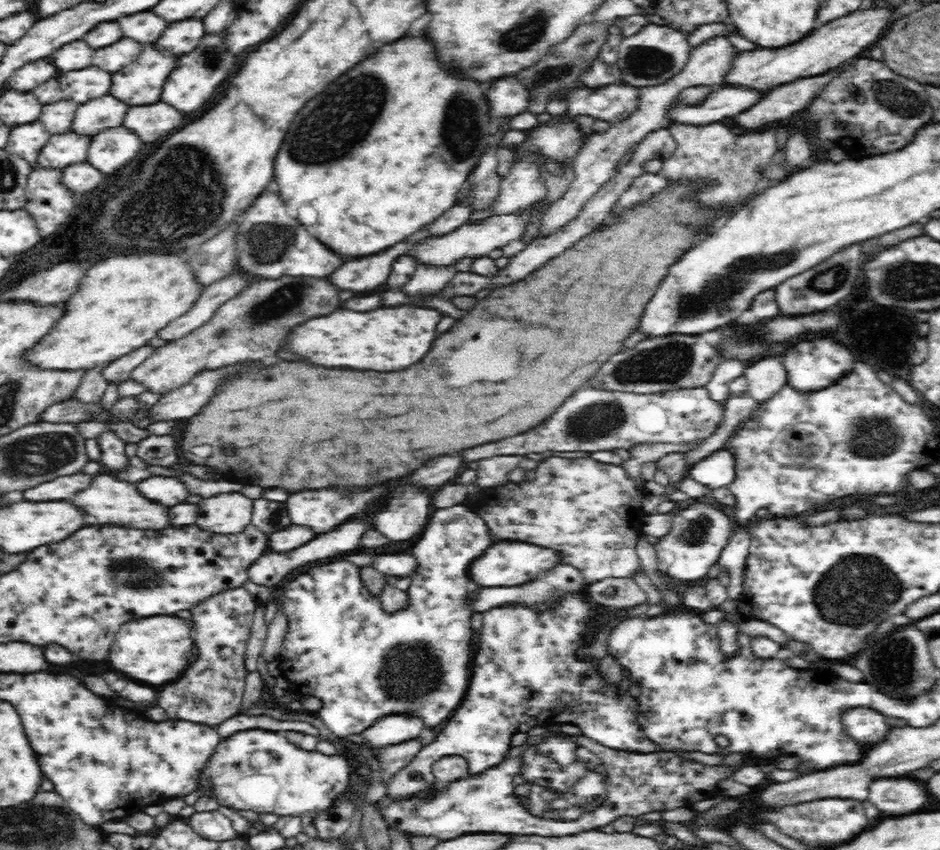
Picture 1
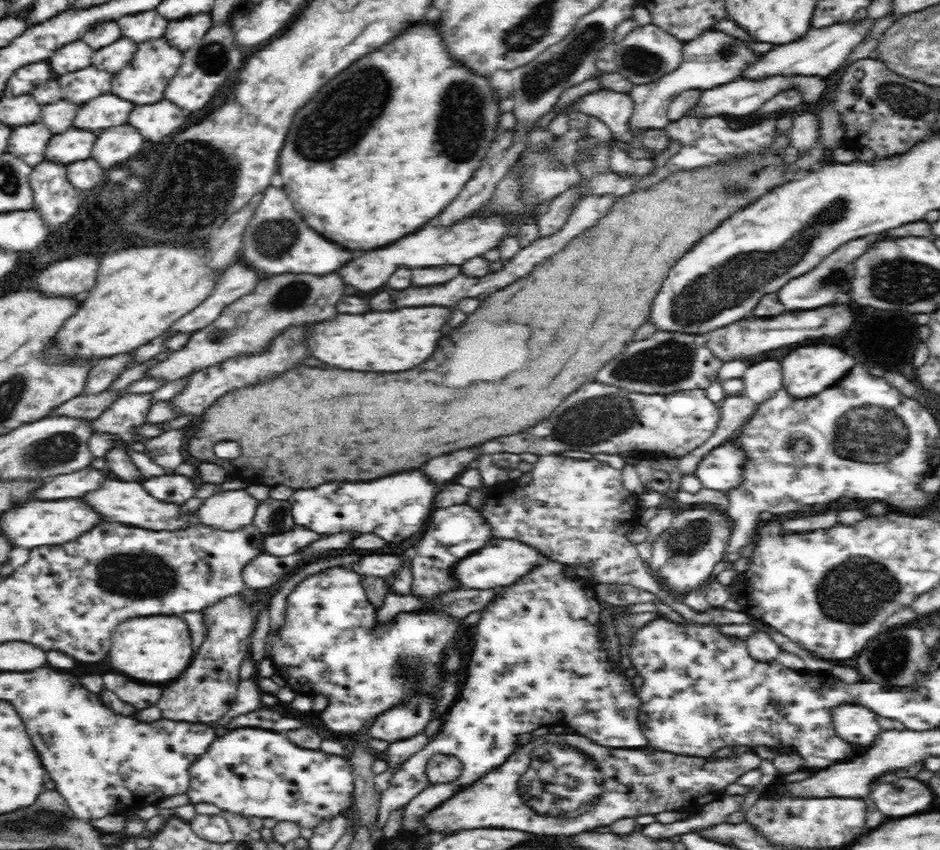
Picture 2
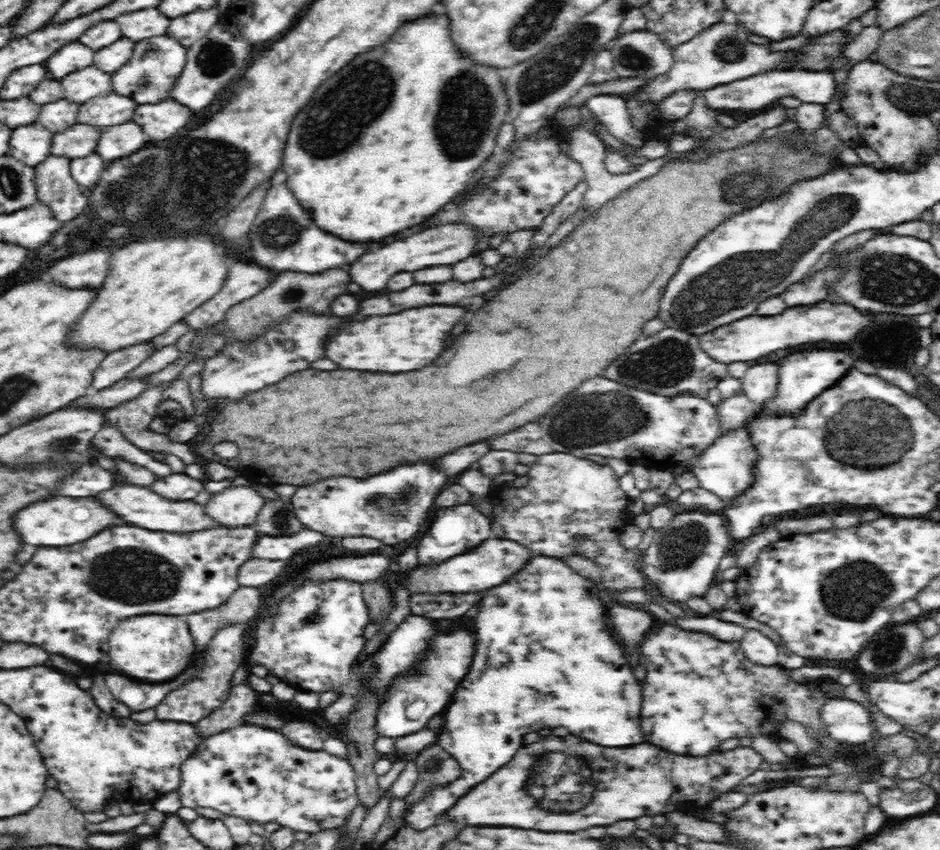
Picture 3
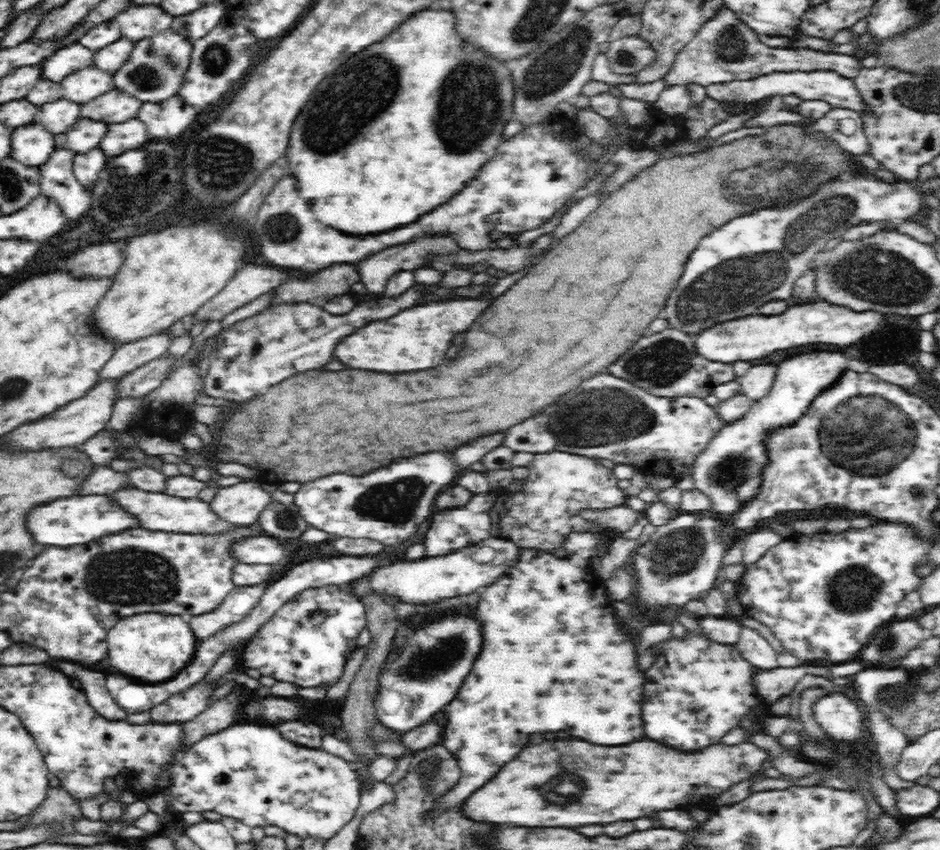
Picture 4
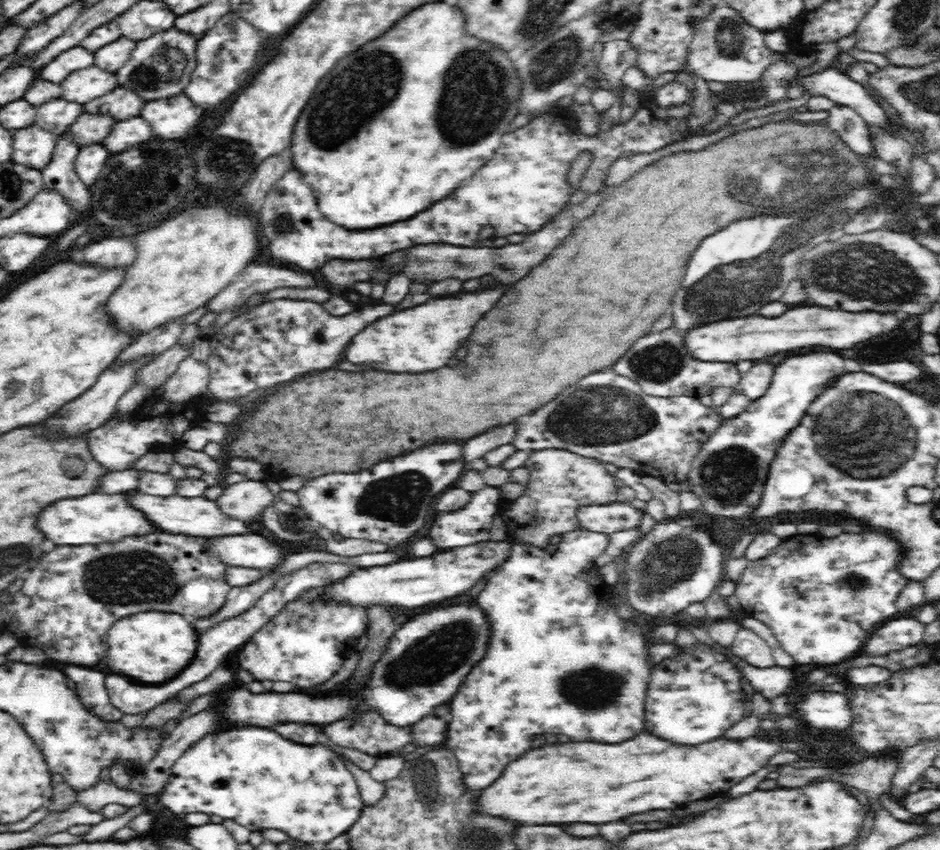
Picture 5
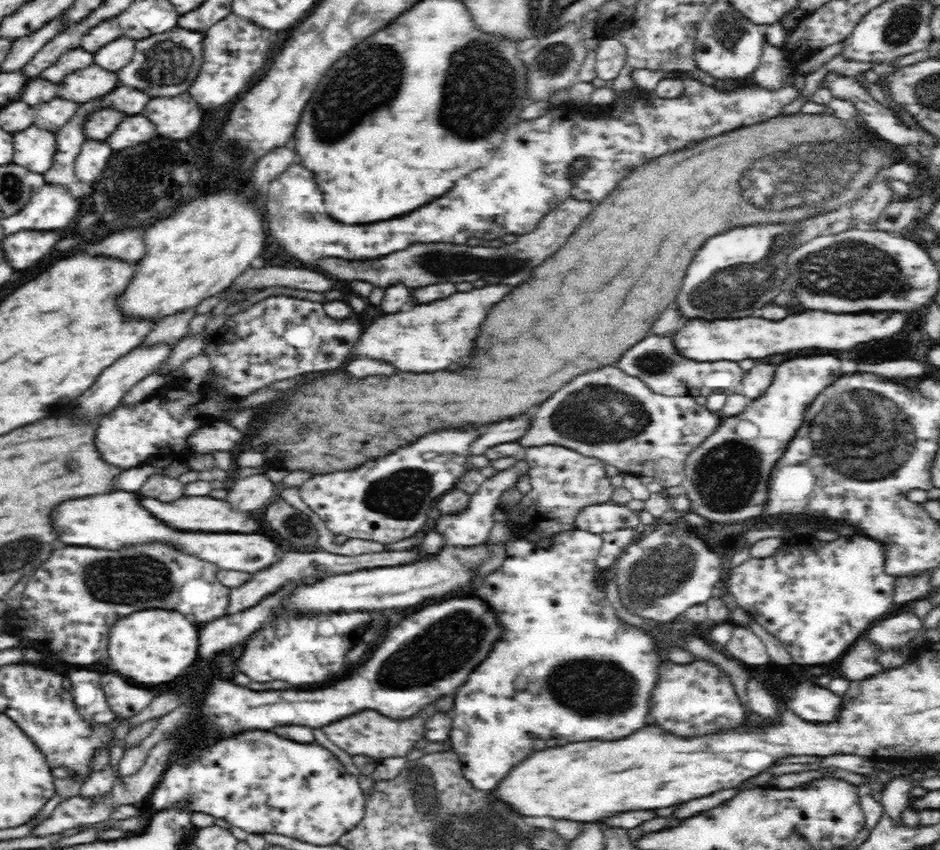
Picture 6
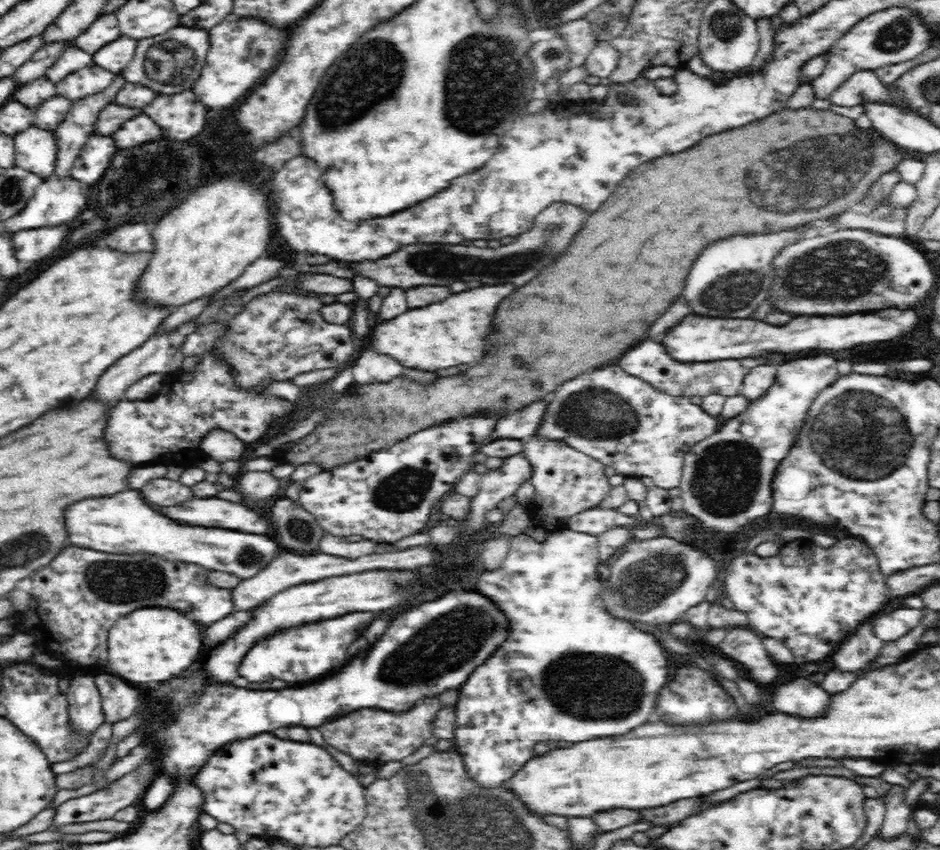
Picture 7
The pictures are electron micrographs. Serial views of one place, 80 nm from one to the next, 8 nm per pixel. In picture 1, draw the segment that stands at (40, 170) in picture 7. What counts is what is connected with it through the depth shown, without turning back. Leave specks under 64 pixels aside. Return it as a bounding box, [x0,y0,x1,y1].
[6,122,50,166]

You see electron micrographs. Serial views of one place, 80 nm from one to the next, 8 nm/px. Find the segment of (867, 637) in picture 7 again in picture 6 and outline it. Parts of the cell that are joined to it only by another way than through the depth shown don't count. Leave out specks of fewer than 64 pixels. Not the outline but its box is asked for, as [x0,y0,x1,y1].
[840,638,884,682]

